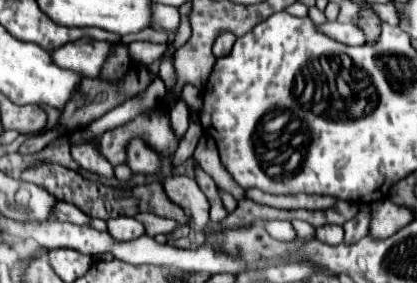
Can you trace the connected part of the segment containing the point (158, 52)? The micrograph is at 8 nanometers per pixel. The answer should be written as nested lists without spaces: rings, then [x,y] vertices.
[[[135,41],[129,45],[129,53],[135,61],[143,65],[151,65],[153,61],[161,59],[163,53],[167,51],[165,43],[149,43],[149,41]]]

